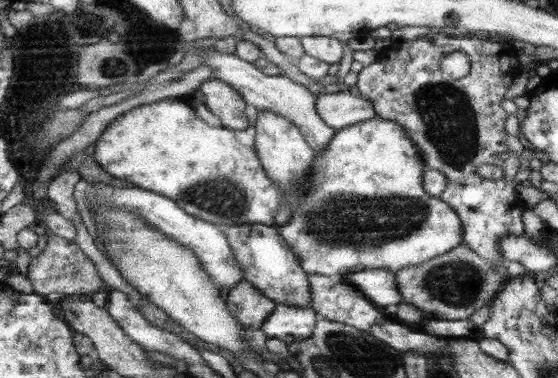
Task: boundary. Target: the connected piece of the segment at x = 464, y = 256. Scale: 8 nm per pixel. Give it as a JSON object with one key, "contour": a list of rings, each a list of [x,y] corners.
{"contour":[[[465,244],[430,261],[397,270],[394,274],[402,302],[420,308],[428,317],[442,320],[469,319],[474,311],[491,304],[492,298],[509,278],[505,274],[498,274],[488,260],[478,256]]]}

